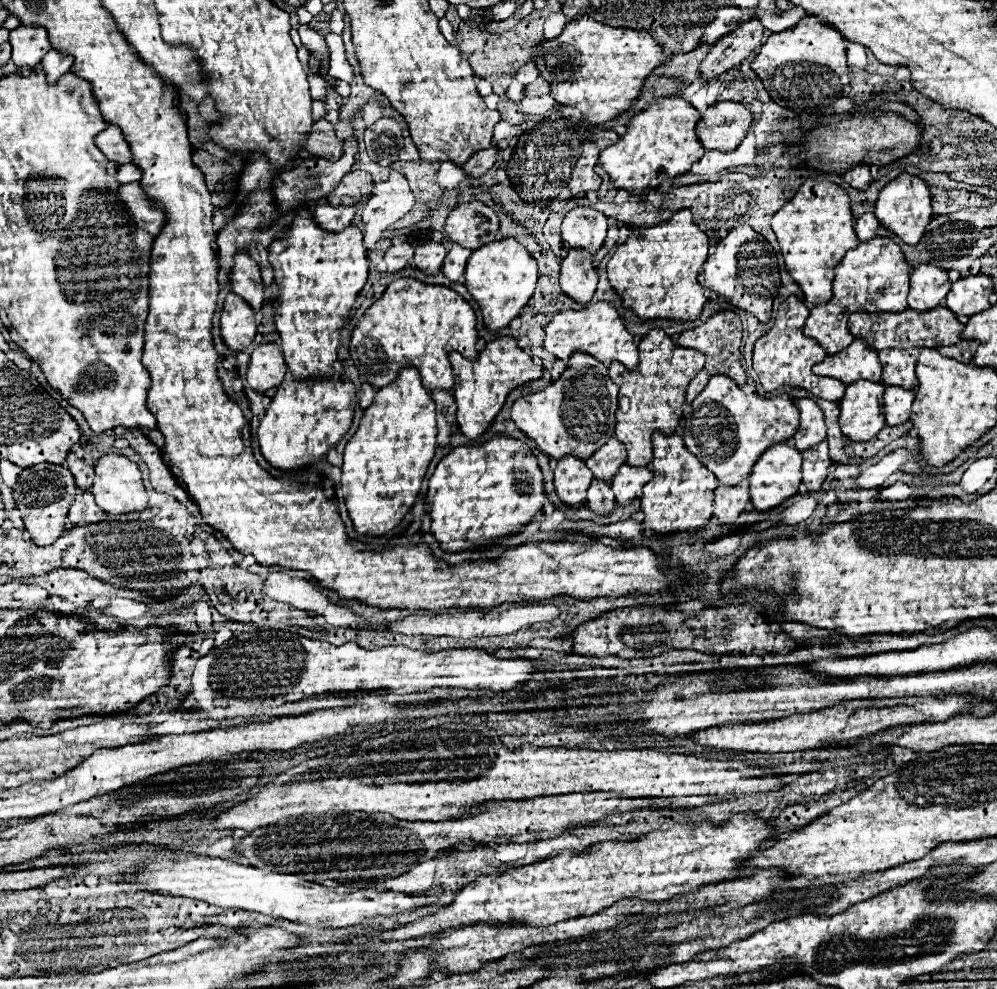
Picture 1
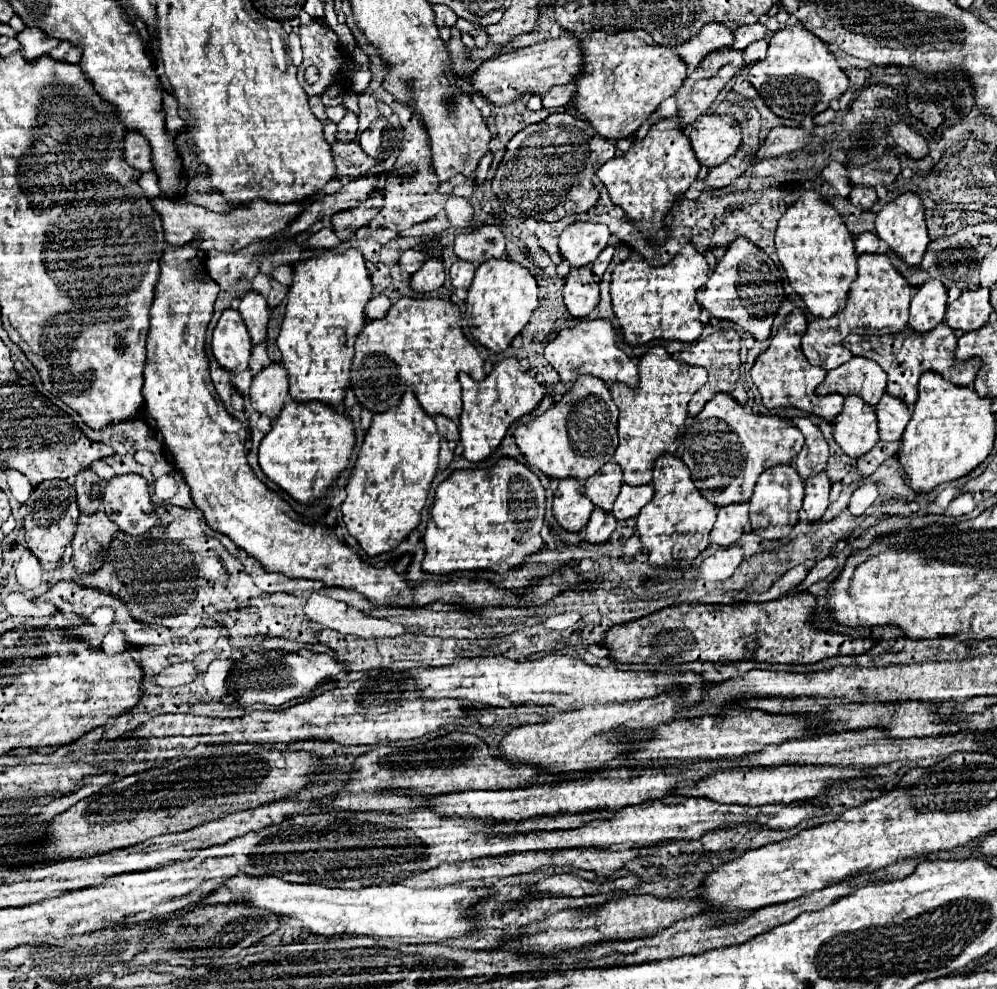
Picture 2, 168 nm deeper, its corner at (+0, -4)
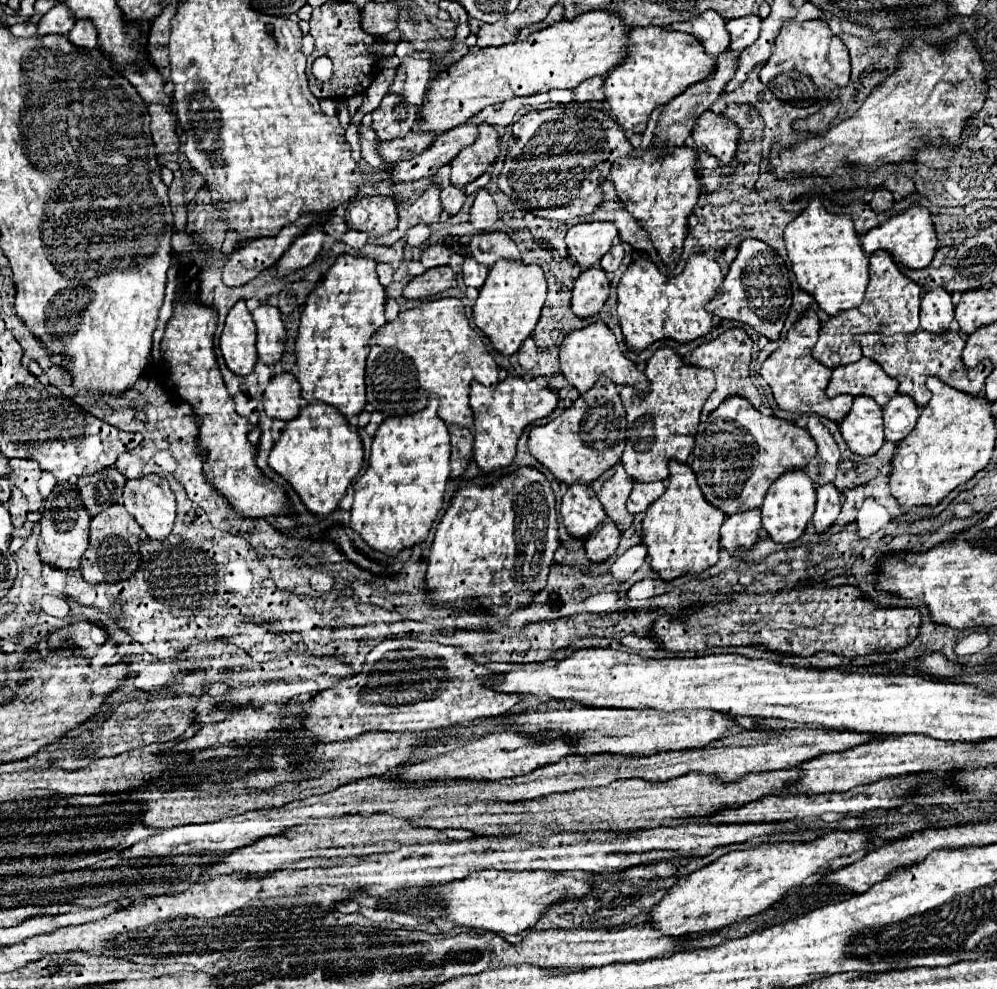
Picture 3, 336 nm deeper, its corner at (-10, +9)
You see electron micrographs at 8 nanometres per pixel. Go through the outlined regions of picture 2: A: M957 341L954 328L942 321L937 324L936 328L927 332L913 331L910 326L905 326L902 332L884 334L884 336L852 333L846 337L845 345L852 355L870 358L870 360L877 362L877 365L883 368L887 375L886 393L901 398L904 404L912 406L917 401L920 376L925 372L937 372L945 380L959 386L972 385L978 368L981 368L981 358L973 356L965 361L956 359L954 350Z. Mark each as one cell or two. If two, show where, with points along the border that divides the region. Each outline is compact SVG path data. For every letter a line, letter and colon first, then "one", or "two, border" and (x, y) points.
A: one

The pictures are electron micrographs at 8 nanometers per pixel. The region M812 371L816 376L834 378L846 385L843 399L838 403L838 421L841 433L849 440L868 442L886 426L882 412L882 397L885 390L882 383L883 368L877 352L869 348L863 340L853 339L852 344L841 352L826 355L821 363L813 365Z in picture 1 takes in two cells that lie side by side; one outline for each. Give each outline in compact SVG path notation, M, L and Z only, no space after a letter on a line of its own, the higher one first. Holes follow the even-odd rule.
M853 339L851 345L837 354L826 355L821 363L813 365L812 371L816 376L834 378L844 385L859 380L879 383L883 375L877 352L860 339Z
M859 380L846 385L843 399L838 403L841 433L853 442L868 442L886 426L882 412L882 382Z

